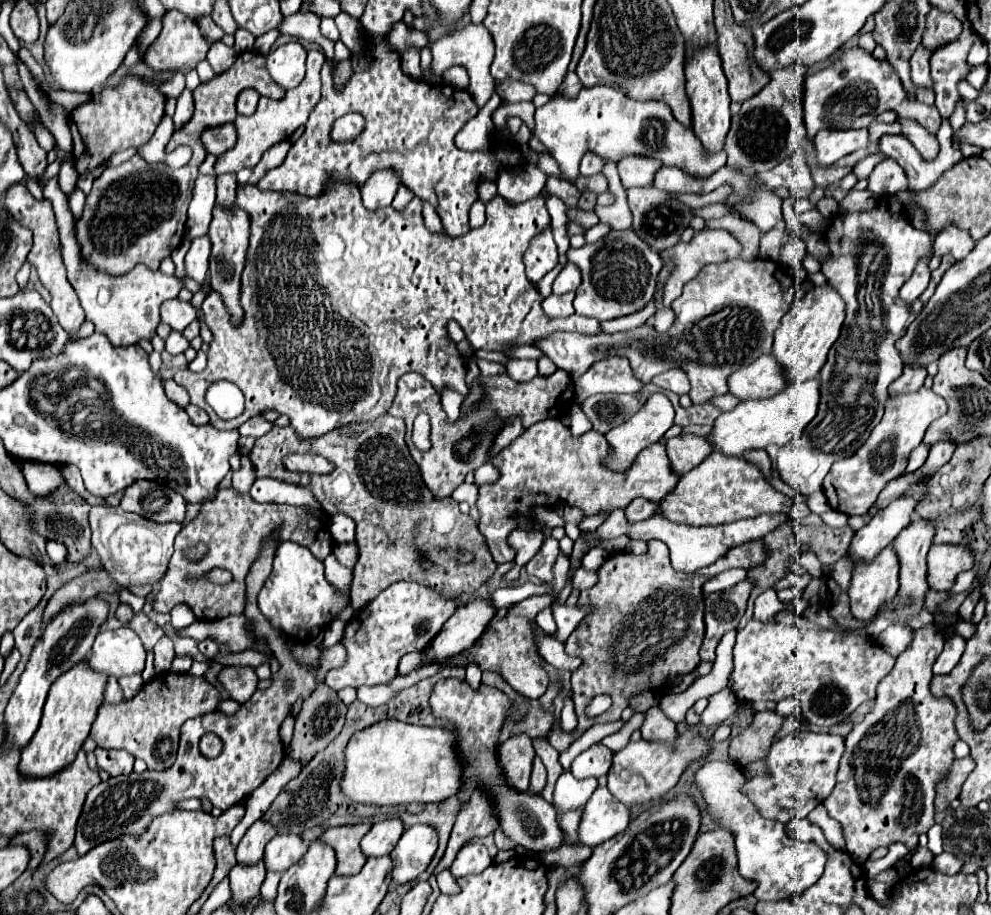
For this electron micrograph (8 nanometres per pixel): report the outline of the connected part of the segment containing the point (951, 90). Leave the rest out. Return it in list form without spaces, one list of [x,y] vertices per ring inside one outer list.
[[[969,21],[963,23],[961,35],[933,51],[929,63],[931,63],[931,79],[933,79],[933,89],[937,95],[937,109],[941,117],[951,117],[953,107],[959,99],[957,91],[957,81],[965,79],[967,75],[967,53],[969,47],[975,41],[975,33]]]

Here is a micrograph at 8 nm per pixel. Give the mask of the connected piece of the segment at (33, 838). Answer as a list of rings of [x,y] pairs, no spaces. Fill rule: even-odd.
[[[29,831],[27,835],[17,835],[9,845],[23,845],[23,847],[29,849],[29,853],[31,853],[29,867],[31,869],[35,869],[39,865],[39,859],[43,859],[45,843],[43,843],[43,835],[39,835],[39,833],[31,833]]]

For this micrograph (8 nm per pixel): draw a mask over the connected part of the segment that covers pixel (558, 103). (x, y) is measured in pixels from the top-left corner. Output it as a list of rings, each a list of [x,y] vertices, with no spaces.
[[[607,85],[583,87],[577,99],[555,97],[547,105],[535,109],[533,135],[549,149],[567,179],[579,175],[579,161],[585,151],[597,153],[601,159],[617,161],[623,155],[657,157],[663,165],[677,165],[691,175],[713,175],[725,165],[725,151],[719,155],[699,153],[699,139],[689,127],[683,127],[663,101],[633,101],[621,91]]]

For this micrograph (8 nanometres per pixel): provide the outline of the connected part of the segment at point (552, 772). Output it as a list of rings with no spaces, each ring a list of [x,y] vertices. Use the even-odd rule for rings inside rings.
[[[535,737],[535,751],[537,751],[537,755],[541,757],[541,761],[545,763],[547,771],[549,771],[547,785],[545,785],[545,789],[543,789],[541,795],[543,795],[547,801],[551,801],[555,781],[557,781],[557,777],[559,777],[561,771],[563,771],[561,763],[559,763],[559,753],[551,747],[551,743],[549,743],[545,737]]]

